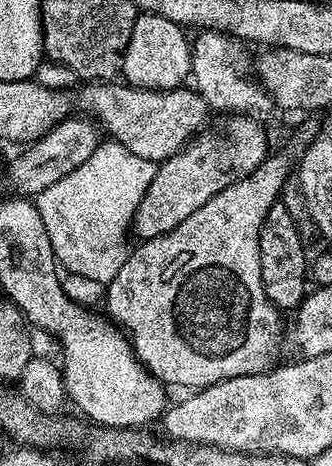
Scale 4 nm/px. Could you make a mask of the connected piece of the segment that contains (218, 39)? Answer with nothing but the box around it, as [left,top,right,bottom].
[192,29,275,115]

